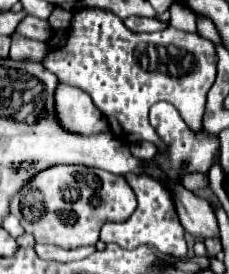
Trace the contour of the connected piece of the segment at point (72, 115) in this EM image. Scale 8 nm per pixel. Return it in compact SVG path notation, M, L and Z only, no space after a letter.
M60 83L54 93L54 111L62 127L70 133L98 135L108 131L106 117L102 117L90 95L78 87Z

